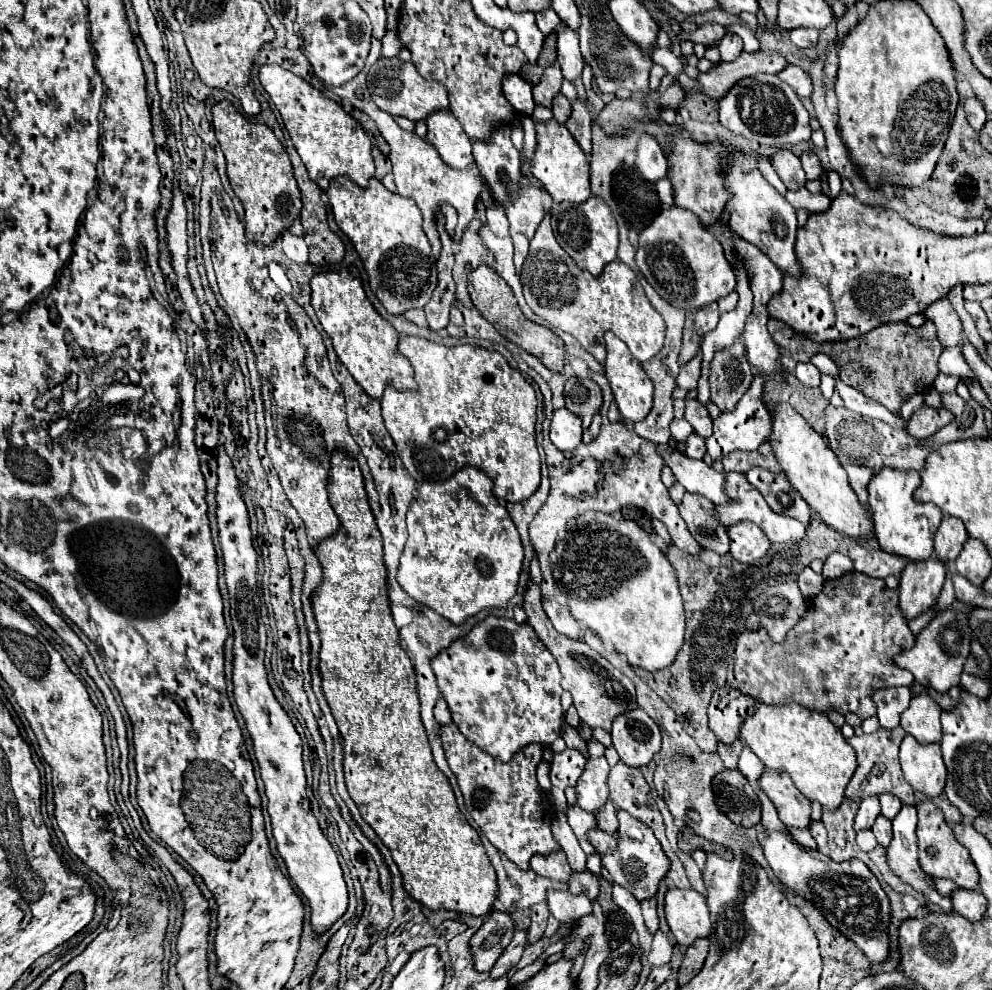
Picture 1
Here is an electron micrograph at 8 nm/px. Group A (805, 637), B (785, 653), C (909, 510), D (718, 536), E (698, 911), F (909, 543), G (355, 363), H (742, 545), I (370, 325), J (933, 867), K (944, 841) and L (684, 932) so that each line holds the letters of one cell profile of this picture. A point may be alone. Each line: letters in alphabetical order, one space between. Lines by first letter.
A B
C F
D
E L
G I
H
J K

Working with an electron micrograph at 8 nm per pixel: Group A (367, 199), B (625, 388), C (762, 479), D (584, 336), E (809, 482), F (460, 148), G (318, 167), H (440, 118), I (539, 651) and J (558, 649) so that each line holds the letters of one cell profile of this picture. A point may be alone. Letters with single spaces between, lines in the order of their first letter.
A
B
C
D
E
F H
G
I
J

